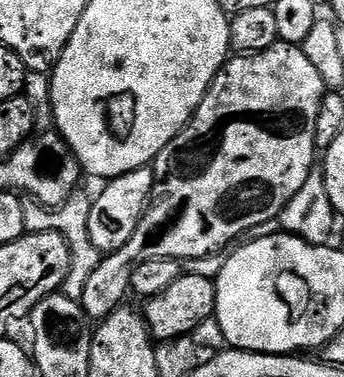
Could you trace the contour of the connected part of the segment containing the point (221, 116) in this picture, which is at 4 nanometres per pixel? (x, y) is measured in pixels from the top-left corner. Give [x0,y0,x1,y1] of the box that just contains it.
[78,42,325,322]

